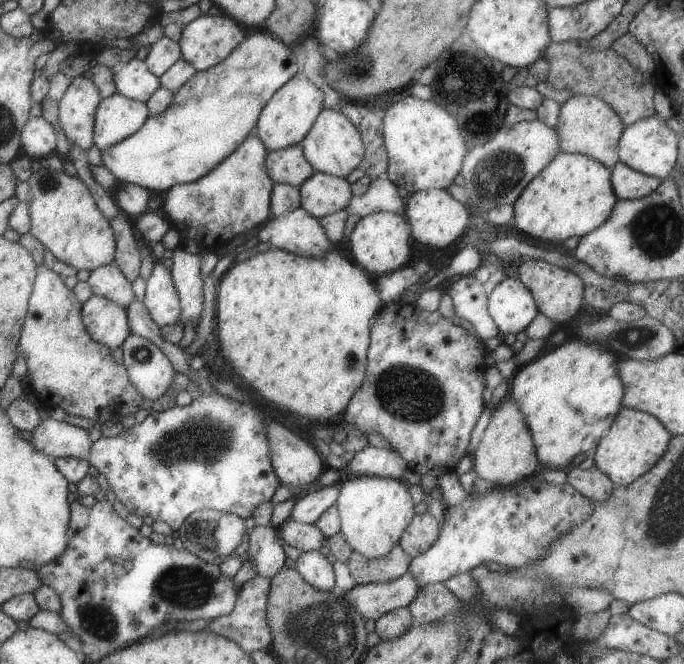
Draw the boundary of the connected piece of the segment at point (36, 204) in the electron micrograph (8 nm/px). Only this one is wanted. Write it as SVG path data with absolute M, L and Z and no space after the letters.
M38 162L27 181L32 190L30 232L46 249L77 271L86 269L92 272L99 266L115 262L117 244L114 229L82 180L46 167L45 162Z

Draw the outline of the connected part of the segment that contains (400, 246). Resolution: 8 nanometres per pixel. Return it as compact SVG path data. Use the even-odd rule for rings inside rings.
M376 211L358 220L348 242L350 254L354 262L366 272L372 272L376 276L387 275L410 264L412 258L410 234L411 224L403 216L390 211Z

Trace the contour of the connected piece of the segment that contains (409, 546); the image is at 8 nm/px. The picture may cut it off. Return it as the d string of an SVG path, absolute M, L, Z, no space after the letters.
M430 513L417 514L402 533L399 545L411 558L426 552L438 540L441 525Z

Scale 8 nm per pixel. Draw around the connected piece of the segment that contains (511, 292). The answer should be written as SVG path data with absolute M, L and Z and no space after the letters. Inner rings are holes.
M504 278L488 295L487 309L501 337L524 332L539 313L532 293L521 279Z

